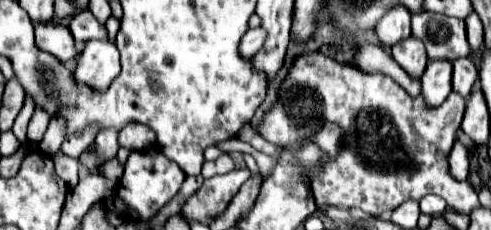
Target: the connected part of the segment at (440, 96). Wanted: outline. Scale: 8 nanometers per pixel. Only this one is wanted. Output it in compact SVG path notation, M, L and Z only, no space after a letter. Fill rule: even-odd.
M431 60L421 76L423 82L423 98L425 102L435 108L445 102L451 92L451 62L449 60Z

